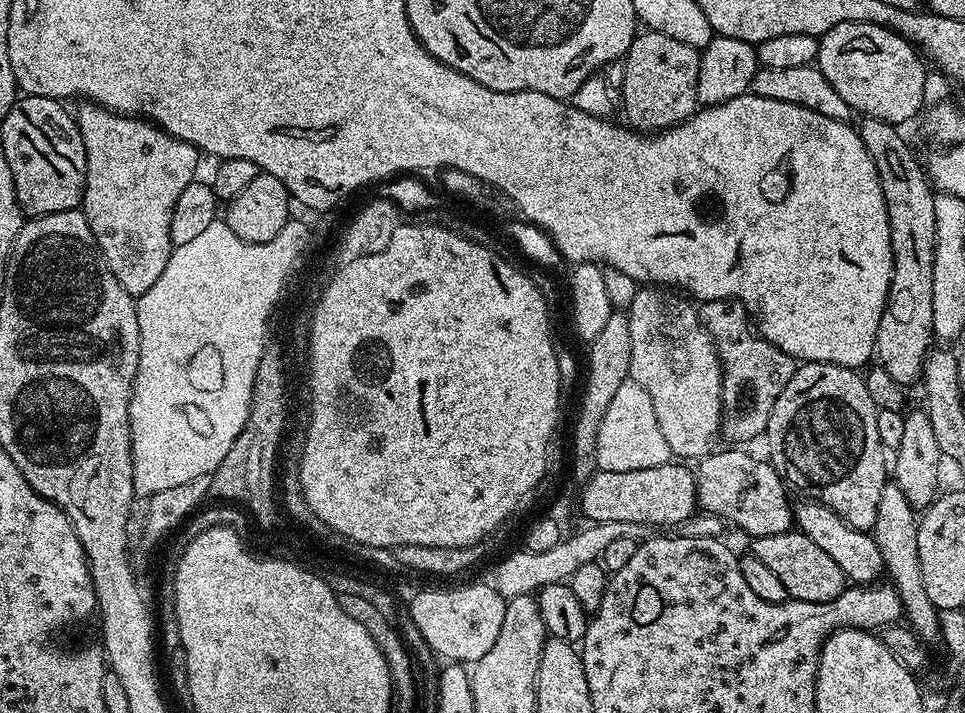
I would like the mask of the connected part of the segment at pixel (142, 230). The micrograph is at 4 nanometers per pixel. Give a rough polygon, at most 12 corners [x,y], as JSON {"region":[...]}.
{"region":[[81,103],[82,211],[139,298],[173,250],[202,153]]}

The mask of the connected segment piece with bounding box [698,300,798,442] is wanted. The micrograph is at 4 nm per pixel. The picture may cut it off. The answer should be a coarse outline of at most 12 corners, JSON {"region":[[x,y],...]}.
{"region":[[737,300],[698,311],[716,344],[725,389],[756,391],[722,424],[728,442],[767,429],[798,361],[764,339]]}

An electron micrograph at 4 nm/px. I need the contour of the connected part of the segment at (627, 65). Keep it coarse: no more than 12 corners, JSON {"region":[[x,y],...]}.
{"region":[[641,31],[622,57],[627,123],[663,132],[697,111],[700,52]]}

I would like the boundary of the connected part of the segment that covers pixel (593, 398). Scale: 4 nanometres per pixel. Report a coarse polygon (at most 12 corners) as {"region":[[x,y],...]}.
{"region":[[613,310],[587,345],[588,377],[572,428],[572,472],[597,472],[598,430],[630,379],[630,322]]}

